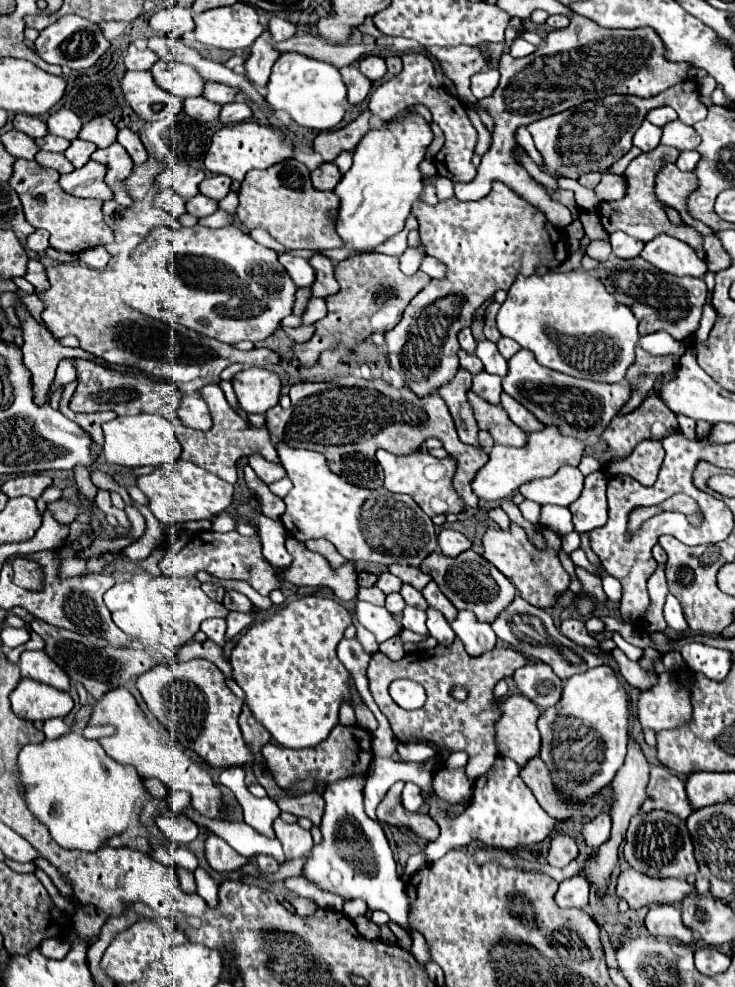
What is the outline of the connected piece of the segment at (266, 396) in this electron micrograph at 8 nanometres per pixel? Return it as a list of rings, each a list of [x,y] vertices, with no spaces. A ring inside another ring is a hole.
[[[247,368],[231,380],[239,406],[247,414],[265,414],[279,404],[281,378],[265,368]]]

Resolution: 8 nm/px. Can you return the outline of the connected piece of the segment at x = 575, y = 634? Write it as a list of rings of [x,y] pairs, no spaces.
[[[563,620],[563,622],[561,622],[561,634],[567,636],[569,640],[577,642],[579,646],[599,648],[599,640],[593,638],[593,636],[585,630],[583,620]]]

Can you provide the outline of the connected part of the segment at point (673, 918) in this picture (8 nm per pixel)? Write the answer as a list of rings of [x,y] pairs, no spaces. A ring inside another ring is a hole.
[[[657,904],[651,906],[645,918],[645,926],[649,934],[663,936],[663,938],[675,938],[679,942],[691,942],[693,934],[687,926],[681,922],[681,912],[673,904]]]

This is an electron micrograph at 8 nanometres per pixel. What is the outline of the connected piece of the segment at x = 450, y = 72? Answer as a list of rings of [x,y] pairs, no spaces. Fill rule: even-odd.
[[[487,44],[487,56],[477,46],[453,46],[453,48],[425,48],[429,54],[433,54],[441,66],[445,76],[455,84],[457,98],[461,98],[467,104],[475,104],[477,98],[473,98],[469,90],[469,78],[489,66],[491,60],[499,58],[503,54],[503,44]]]

